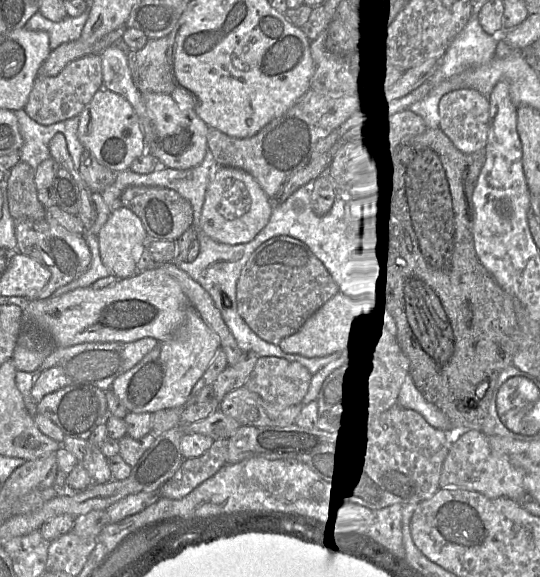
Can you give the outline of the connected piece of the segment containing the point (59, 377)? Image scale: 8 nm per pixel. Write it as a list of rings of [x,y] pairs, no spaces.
[[[142,338],[133,342],[90,342],[70,347],[54,347],[38,369],[32,372],[16,371],[16,386],[22,394],[29,414],[34,418],[38,403],[52,392],[69,385],[92,385],[108,391],[113,381],[132,369],[144,356],[150,353],[159,341]]]

